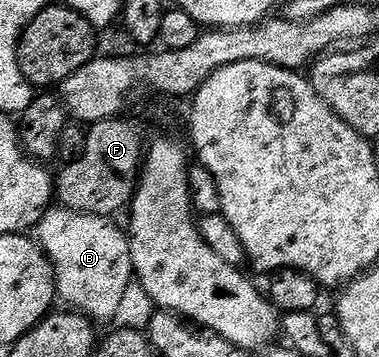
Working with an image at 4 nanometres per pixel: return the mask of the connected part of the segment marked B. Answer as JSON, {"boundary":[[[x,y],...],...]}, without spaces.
{"boundary":[[[51,206],[35,229],[37,244],[53,267],[58,297],[93,322],[115,319],[125,304],[129,283],[132,285],[135,280],[129,237],[113,222],[104,216]]]}

